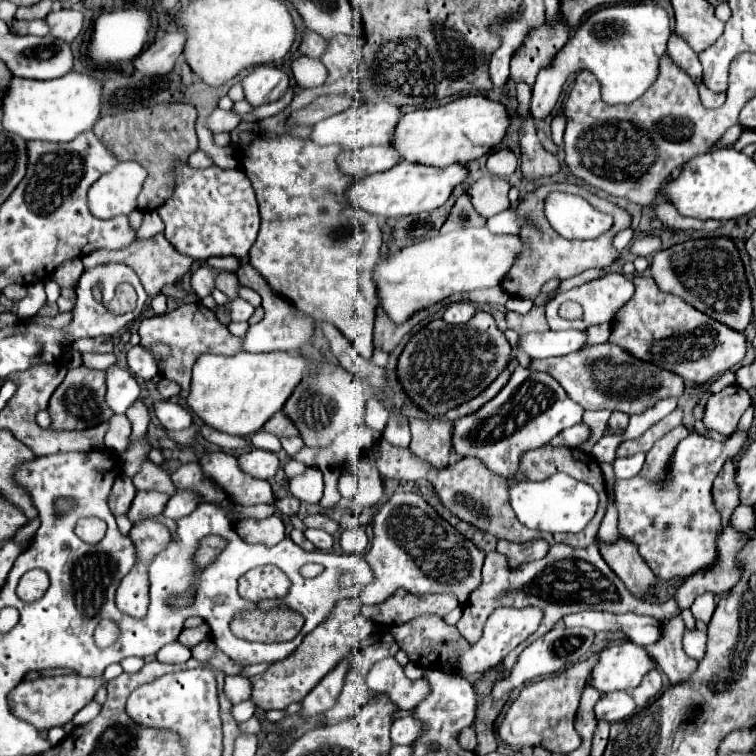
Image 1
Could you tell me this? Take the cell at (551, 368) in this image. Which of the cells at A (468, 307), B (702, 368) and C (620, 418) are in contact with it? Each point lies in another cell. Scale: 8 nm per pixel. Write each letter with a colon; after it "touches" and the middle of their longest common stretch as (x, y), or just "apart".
A: apart
B: touches (649, 361)
C: touches (621, 412)

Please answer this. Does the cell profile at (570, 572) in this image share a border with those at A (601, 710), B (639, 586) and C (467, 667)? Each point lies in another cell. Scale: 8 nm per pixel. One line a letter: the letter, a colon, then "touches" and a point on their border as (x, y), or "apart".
A: apart
B: touches (615, 572)
C: touches (516, 607)

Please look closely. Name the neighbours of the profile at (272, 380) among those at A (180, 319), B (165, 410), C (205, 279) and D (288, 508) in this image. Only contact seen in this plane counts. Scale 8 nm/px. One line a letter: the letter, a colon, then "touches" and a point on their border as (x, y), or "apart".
A: touches (199, 357)
B: touches (188, 408)
C: apart
D: apart

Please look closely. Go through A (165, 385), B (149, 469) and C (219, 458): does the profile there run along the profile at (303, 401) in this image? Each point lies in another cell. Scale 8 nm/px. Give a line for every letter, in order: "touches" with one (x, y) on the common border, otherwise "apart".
A: apart
B: apart
C: apart

